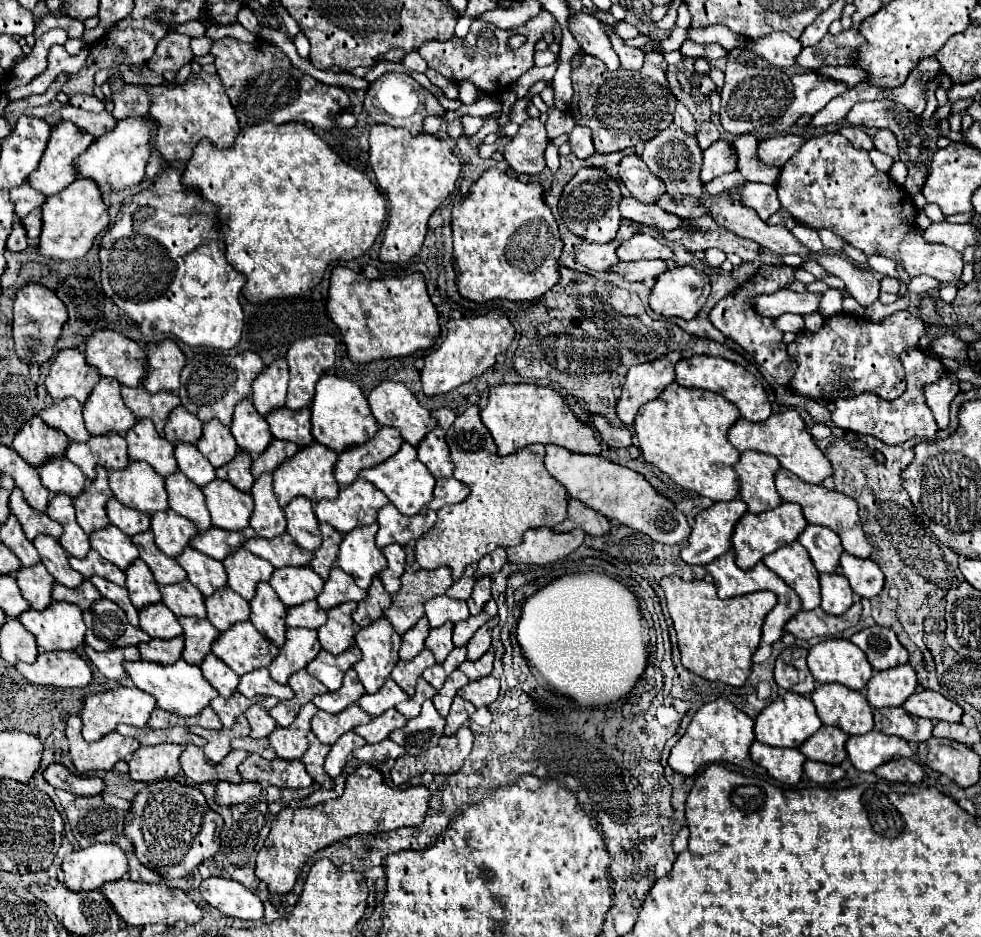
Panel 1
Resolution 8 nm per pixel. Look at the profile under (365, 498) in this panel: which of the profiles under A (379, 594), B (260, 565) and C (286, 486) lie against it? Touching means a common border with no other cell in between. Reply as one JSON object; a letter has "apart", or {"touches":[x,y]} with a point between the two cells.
{"A":"apart","B":"apart","C":{"touches":[328,498]}}

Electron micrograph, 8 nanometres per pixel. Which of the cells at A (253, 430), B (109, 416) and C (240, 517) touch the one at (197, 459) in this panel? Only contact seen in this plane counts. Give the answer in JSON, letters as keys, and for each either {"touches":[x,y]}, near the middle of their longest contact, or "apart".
{"A":"apart","B":"apart","C":{"touches":[208,482]}}

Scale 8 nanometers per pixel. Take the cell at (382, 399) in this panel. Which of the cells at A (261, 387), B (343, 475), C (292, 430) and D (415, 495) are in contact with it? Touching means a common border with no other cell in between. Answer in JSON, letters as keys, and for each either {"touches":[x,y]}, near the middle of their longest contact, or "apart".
{"A":"apart","B":{"touches":[395,428]},"C":"apart","D":{"touches":[409,444]}}

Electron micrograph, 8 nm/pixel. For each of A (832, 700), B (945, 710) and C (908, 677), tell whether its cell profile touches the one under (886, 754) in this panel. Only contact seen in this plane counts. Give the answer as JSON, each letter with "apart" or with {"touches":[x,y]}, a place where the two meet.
{"A":{"touches":[861,734]},"B":"apart","C":"apart"}

